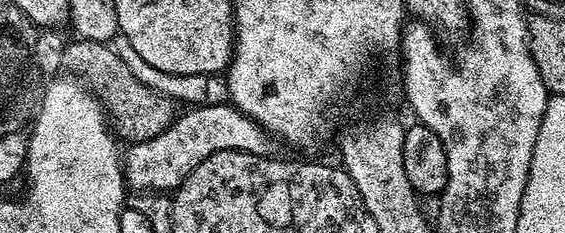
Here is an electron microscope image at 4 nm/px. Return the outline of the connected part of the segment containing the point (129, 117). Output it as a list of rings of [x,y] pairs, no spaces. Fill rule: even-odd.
[[[78,38],[72,42],[65,43],[61,48],[64,70],[84,80],[89,90],[97,96],[118,140],[126,139],[129,145],[151,141],[151,137],[159,137],[163,129],[173,124],[179,114],[175,100],[139,81],[109,43]]]

